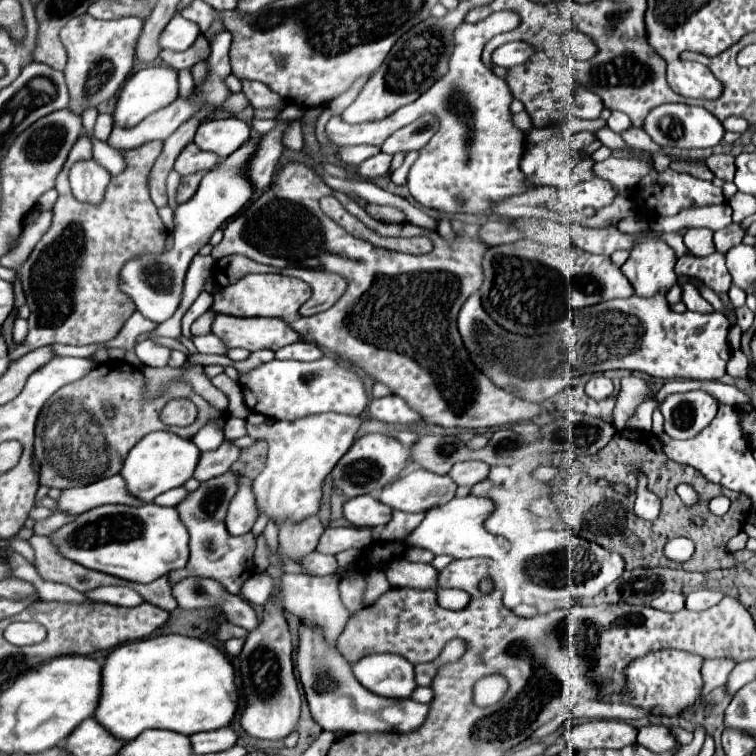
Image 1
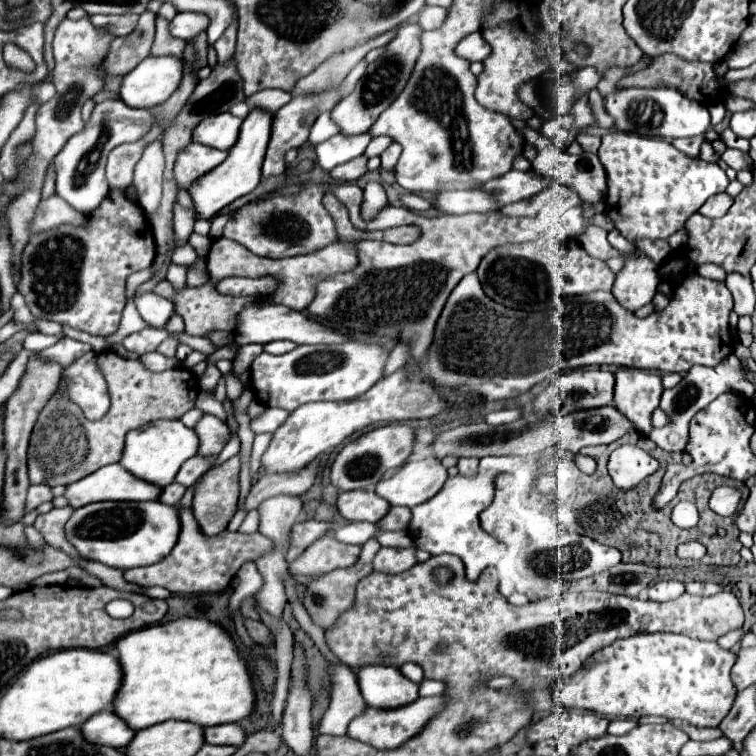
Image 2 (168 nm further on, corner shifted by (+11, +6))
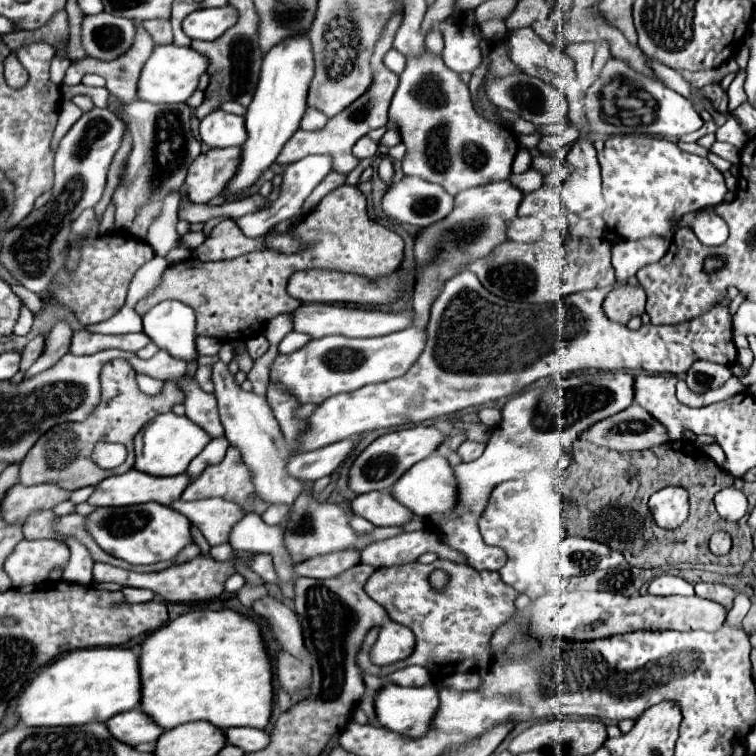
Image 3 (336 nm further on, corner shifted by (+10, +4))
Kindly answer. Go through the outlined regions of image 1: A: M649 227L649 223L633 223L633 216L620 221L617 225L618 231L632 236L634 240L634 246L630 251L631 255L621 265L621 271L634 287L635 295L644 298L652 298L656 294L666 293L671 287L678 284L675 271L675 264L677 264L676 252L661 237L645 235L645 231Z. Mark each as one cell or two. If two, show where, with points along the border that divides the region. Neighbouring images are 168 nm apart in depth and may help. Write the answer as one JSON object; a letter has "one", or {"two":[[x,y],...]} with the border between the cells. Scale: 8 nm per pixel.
{"A":"one"}

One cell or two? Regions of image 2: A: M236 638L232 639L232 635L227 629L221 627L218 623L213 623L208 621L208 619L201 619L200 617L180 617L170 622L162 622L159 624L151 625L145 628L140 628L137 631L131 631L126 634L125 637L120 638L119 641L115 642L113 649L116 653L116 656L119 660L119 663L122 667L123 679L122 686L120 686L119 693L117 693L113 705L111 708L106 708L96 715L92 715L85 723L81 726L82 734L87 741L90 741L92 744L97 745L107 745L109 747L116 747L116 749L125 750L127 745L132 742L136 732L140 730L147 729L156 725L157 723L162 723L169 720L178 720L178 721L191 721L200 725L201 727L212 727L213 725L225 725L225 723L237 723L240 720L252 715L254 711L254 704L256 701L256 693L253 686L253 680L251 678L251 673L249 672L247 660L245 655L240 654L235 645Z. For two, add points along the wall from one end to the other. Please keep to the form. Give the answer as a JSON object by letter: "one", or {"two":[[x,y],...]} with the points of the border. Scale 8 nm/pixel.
{"A":{"two":[[110,709],[124,720],[137,731]]}}

